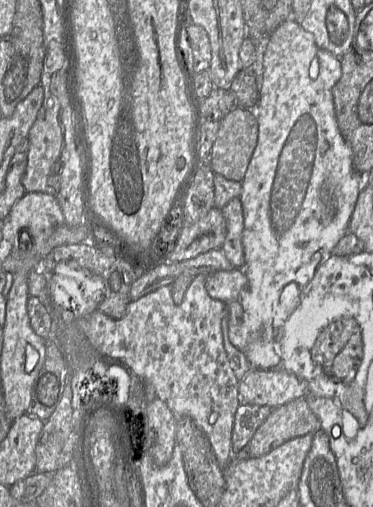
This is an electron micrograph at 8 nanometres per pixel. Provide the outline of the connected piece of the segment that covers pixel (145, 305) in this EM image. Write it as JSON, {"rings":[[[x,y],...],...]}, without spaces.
{"rings":[[[198,274],[194,276],[180,305],[176,305],[173,301],[171,295],[171,286],[163,286],[138,300],[130,301],[122,318],[115,319],[96,310],[91,315],[82,319],[78,319],[75,316],[67,323],[67,325],[70,331],[79,341],[82,348],[92,357],[107,361],[120,361],[128,365],[139,378],[152,385],[156,392],[157,398],[162,400],[172,411],[172,413],[175,414],[175,416],[187,416],[191,418],[209,440],[218,463],[222,467],[226,467],[234,459],[234,454],[232,451],[232,430],[235,413],[238,406],[241,404],[239,396],[239,381],[235,377],[233,370],[230,367],[223,343],[222,320],[225,316],[227,316],[226,304],[209,296],[205,288],[206,279],[207,275],[205,274]]]}

